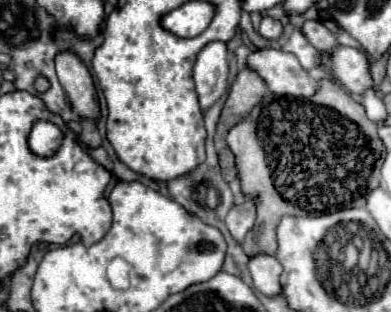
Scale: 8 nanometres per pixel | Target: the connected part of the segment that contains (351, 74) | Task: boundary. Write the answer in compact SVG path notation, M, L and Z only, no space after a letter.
M338 45L332 53L322 53L322 65L350 93L362 93L372 87L366 55L360 49Z

